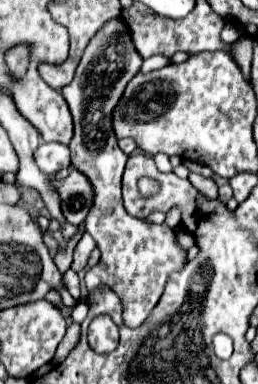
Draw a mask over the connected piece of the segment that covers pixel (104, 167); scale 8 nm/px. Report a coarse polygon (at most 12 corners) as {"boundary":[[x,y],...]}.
{"boundary":[[121,16],[89,40],[61,92],[73,168],[91,178],[85,230],[123,322],[145,322],[187,250],[125,212],[113,110],[139,74]]}

